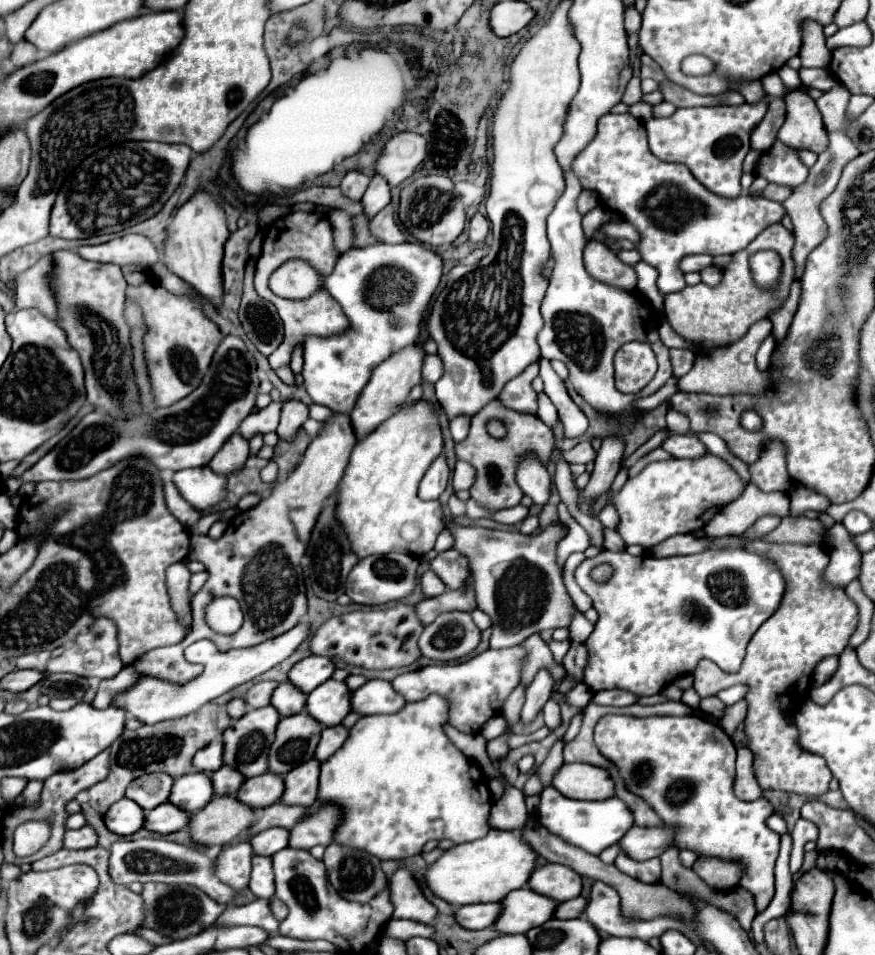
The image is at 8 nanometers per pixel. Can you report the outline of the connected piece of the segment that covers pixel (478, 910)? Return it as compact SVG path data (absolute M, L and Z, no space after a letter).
M499 902L467 904L467 906L461 906L455 912L455 920L459 920L459 924L463 924L463 928L483 930L483 928L489 928L495 922L499 910L501 910Z

